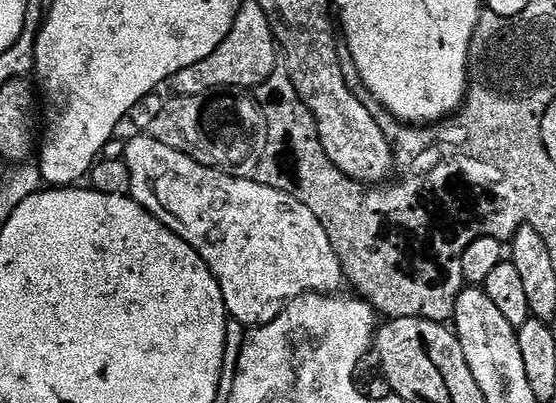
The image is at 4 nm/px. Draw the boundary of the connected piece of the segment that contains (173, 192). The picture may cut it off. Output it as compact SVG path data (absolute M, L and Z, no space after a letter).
M139 133L134 137L136 139L128 145L127 155L125 154L127 172L131 178L130 198L140 203L158 223L165 225L177 237L181 237L181 241L185 241L190 245L190 247L203 258L205 265L209 265L213 277L219 283L219 288L223 294L223 304L227 307L227 314L234 322L242 323L244 328L247 329L263 327L266 323L272 323L272 321L281 314L287 304L294 303L295 300L302 299L308 293L311 293L307 291L319 291L315 293L335 293L335 290L337 290L342 283L345 283L343 266L337 257L337 253L333 249L333 245L330 244L329 235L327 235L325 229L322 228L320 221L313 215L313 212L307 209L301 201L295 200L291 195L286 195L285 192L279 192L277 189L256 183L254 178L235 179L223 171L209 169L205 165L193 161L193 157L185 157L185 153L177 153L177 149L169 149L169 145L161 145L161 141L152 139L150 134Z

